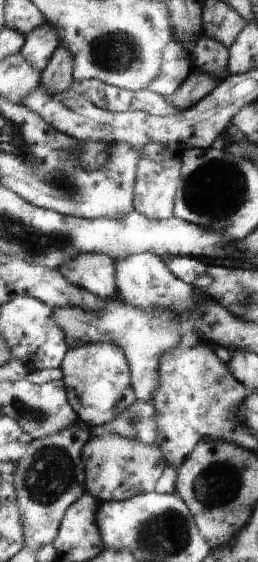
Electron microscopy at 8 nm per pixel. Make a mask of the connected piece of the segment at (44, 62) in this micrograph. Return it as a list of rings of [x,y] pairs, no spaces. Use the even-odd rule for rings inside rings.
[[[48,22],[44,27],[27,35],[27,42],[22,53],[38,71],[44,71],[50,65],[52,55],[60,49],[61,42],[62,37],[58,29]]]

